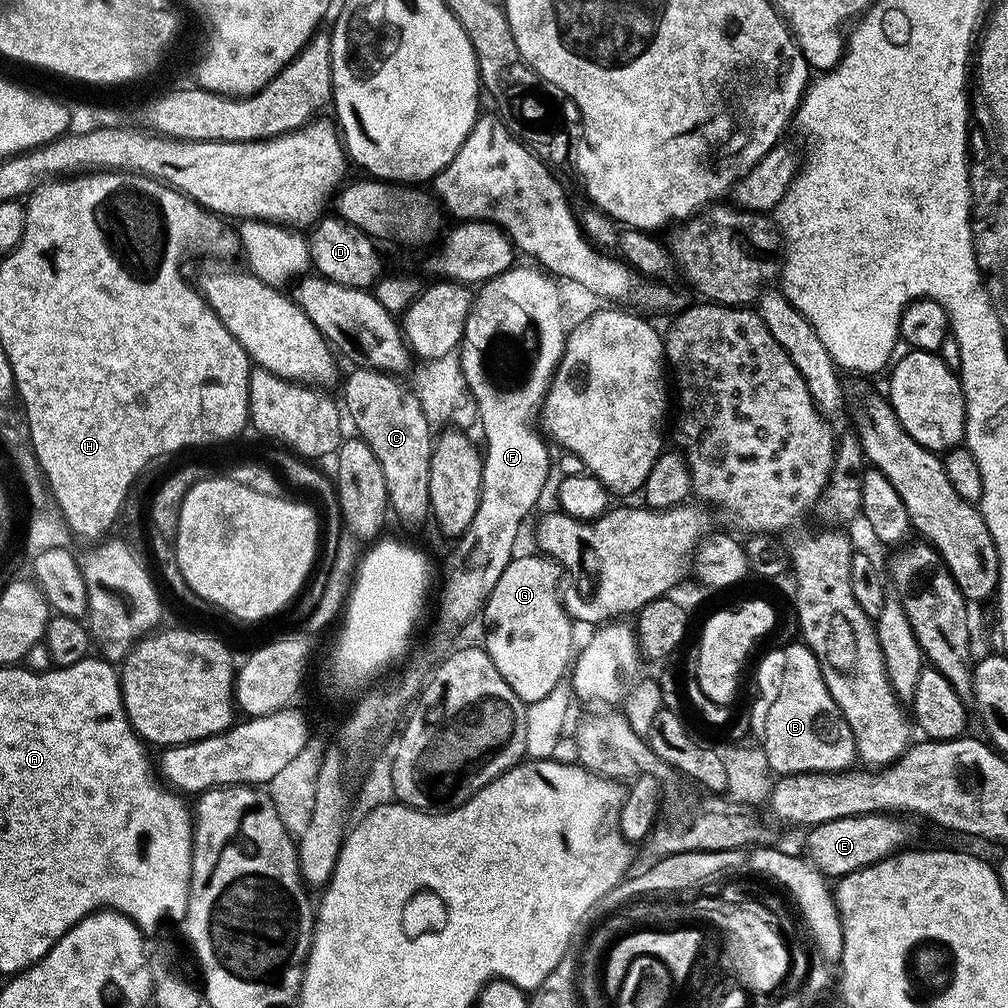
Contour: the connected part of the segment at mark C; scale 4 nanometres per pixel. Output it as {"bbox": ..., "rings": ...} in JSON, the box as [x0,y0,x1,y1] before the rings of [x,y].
{"bbox":[344,368,434,528],"rings":[[[356,368],[344,384],[344,410],[352,415],[357,435],[365,441],[376,456],[386,479],[389,509],[408,528],[422,525],[430,516],[429,472],[434,445],[434,436],[418,398],[409,385],[402,385],[397,377],[372,369]]]}

